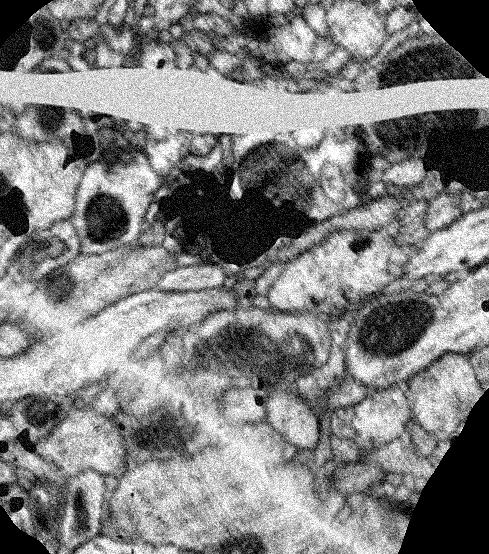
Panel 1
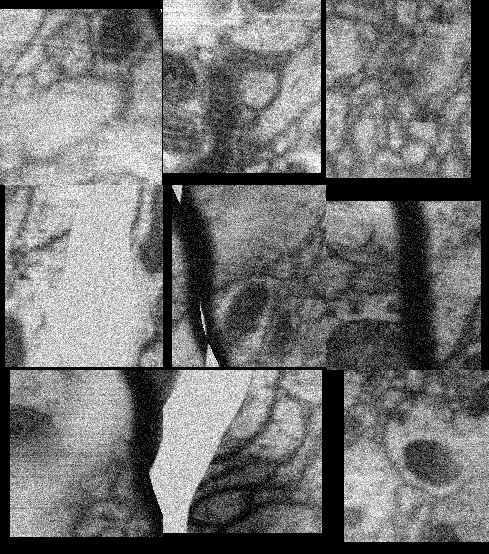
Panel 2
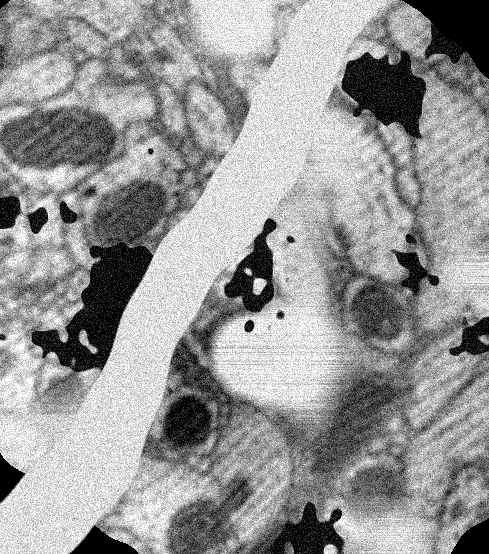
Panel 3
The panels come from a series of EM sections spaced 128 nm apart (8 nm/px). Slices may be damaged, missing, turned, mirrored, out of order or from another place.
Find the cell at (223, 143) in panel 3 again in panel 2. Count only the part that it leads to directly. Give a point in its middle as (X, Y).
(449, 297)

